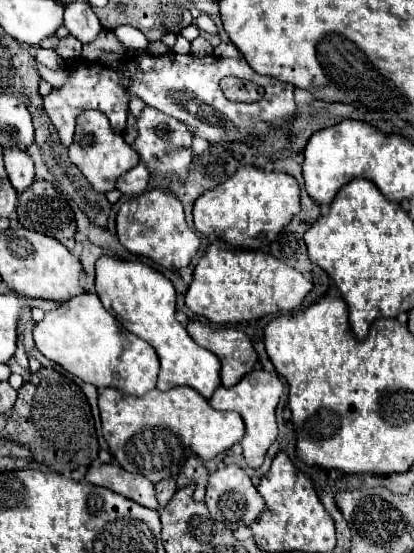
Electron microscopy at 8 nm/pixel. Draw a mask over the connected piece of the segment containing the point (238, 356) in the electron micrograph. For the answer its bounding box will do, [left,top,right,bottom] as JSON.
[187,321,257,387]

